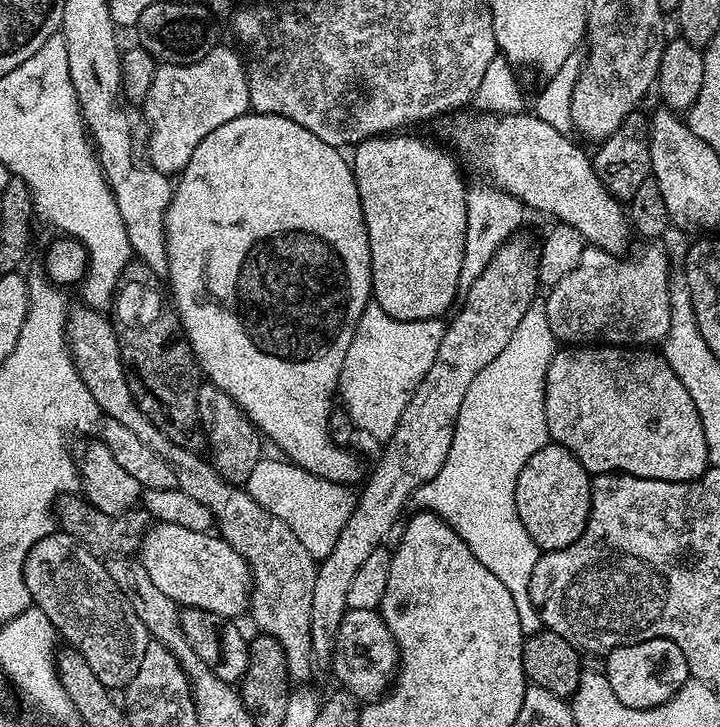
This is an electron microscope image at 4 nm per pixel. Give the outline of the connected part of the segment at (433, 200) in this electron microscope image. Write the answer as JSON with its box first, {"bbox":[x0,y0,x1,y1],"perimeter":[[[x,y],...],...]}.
{"bbox":[350,134,468,320],"perimeter":[[[381,134],[361,139],[355,145],[353,152],[356,153],[350,156],[372,255],[371,295],[383,312],[395,320],[434,320],[443,317],[460,288],[468,188],[460,177],[457,157],[447,147],[439,148],[428,140],[404,135],[408,134]]]}

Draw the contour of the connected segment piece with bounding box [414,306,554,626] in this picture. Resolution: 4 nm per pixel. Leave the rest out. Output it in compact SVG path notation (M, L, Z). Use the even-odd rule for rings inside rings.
M529 307L527 311L521 315L519 322L516 324L512 337L508 339L504 349L501 350L487 364L478 375L472 379L472 384L466 390L464 401L460 407L460 415L456 417L456 427L452 437L452 449L450 454L444 457L444 465L436 472L436 477L416 489L414 493L415 503L420 503L421 509L435 512L437 516L441 516L445 522L453 528L462 538L462 542L466 542L466 546L470 546L470 550L474 554L474 558L478 558L478 562L482 562L482 566L486 566L486 570L490 570L490 574L494 574L494 578L498 578L498 582L502 582L502 586L506 586L506 590L510 590L510 598L514 598L514 607L518 610L518 622L524 626L528 624L528 620L535 621L537 619L536 607L530 598L530 574L534 570L534 566L538 562L538 558L542 554L541 549L530 538L530 534L526 534L526 526L522 526L522 518L518 518L516 513L516 483L518 482L518 474L522 470L522 466L526 466L526 462L540 448L549 443L548 421L544 419L544 385L548 378L548 364L552 361L554 355L554 337L550 326L548 325L548 315L544 312L543 307Z

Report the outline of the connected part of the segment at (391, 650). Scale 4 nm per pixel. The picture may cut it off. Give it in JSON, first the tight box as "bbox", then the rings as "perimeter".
{"bbox":[330,608,399,702],"perimeter":[[[349,608],[344,613],[336,635],[336,647],[330,657],[332,672],[340,683],[337,685],[343,686],[361,701],[371,702],[393,683],[399,659],[399,647],[377,609]]]}

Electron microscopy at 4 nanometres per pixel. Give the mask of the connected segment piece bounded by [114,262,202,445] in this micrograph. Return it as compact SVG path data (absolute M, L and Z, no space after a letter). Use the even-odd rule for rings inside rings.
M140 262L129 263L122 276L123 283L114 293L114 327L120 341L120 354L130 369L132 394L137 406L175 444L187 445L188 431L198 424L196 391L202 383L202 376L177 313L170 307L169 301L168 304L164 301L163 294L154 285L148 284L152 279L154 273L151 268Z

